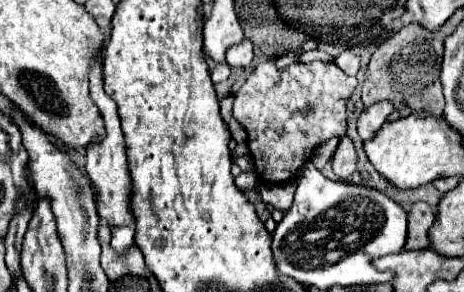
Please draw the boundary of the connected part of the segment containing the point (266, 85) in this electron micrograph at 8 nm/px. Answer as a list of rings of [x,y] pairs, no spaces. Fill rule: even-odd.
[[[272,60],[262,62],[254,68],[254,72],[248,76],[244,86],[236,92],[234,98],[234,118],[246,128],[248,132],[248,148],[254,160],[254,168],[258,178],[266,182],[286,182],[298,176],[298,170],[310,162],[314,150],[322,146],[326,140],[334,136],[346,134],[346,100],[352,96],[356,88],[356,76],[348,76],[342,72],[334,62],[310,62],[310,64],[290,64],[286,70],[278,72]],[[312,106],[310,116],[302,116],[300,110],[306,110]]]

